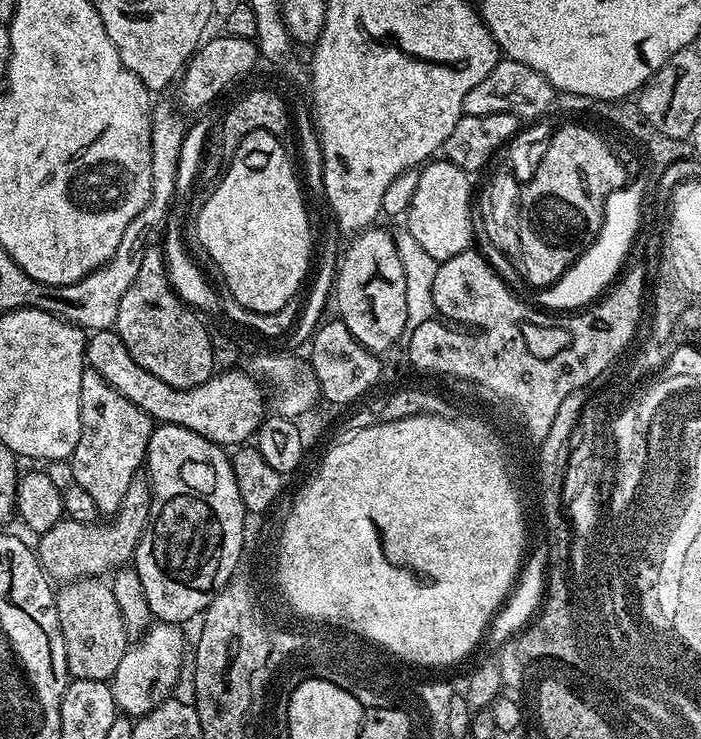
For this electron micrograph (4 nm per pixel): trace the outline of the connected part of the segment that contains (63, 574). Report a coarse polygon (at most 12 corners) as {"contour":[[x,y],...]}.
{"contour":[[138,474],[109,524],[60,519],[39,537],[49,581],[104,578],[135,557],[152,485]]}

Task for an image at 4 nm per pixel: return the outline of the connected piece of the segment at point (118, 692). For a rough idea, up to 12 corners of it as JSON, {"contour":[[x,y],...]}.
{"contour":[[153,623],[110,683],[116,707],[145,716],[182,680],[186,636]]}

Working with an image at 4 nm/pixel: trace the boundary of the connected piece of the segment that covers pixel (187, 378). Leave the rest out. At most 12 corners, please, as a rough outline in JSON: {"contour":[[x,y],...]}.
{"contour":[[149,246],[114,330],[171,388],[214,374],[208,328]]}

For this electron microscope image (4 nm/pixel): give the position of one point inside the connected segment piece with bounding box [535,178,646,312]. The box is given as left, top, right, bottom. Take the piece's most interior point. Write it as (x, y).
(583, 283)

